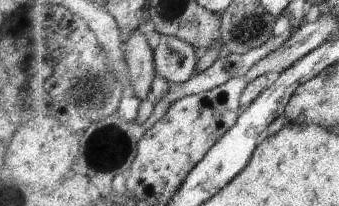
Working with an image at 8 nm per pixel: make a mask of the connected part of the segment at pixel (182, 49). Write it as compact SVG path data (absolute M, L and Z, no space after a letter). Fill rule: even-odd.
M163 35L155 50L158 74L171 84L188 82L198 70L198 50L174 35Z

